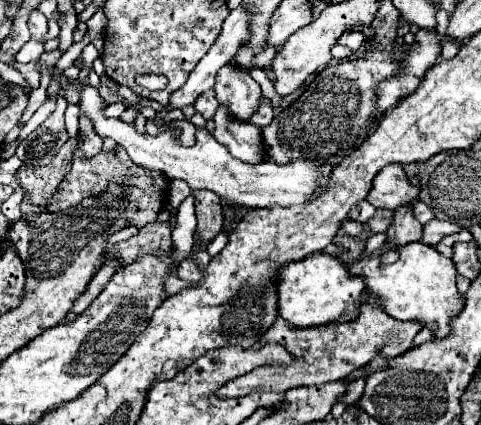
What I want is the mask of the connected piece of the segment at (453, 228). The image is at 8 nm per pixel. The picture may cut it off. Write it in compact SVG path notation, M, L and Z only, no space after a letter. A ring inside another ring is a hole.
M430 220L430 222L424 226L422 242L430 244L430 246L436 246L444 236L450 236L450 234L456 234L456 232L460 232L460 226L456 226L456 224L452 224L452 222Z

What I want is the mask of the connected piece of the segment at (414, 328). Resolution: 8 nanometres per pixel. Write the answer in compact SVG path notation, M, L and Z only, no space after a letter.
M364 304L360 308L360 316L352 322L330 322L314 328L296 328L278 316L276 324L272 324L272 328L262 336L258 346L278 342L288 350L296 350L292 364L262 366L244 376L232 378L216 392L216 396L220 400L226 400L226 398L240 398L250 392L286 392L288 388L296 386L312 386L312 384L326 384L332 380L344 380L356 368L368 364L376 356L394 358L398 354L404 354L412 346L412 340L418 334L418 330L420 324L404 324L388 316L382 308L370 304Z

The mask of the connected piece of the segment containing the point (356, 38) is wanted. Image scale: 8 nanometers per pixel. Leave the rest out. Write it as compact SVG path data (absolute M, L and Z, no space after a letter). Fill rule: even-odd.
M344 32L338 38L338 44L344 44L344 46L348 46L352 50L358 50L362 46L362 42L364 42L364 36L360 32Z

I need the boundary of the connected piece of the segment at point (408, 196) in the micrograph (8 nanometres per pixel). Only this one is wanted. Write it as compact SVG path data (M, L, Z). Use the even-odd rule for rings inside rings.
M390 164L388 168L384 168L384 172L380 172L380 176L376 176L372 192L368 194L368 202L376 208L396 210L404 204L416 202L418 196L420 188L412 186L404 168Z

